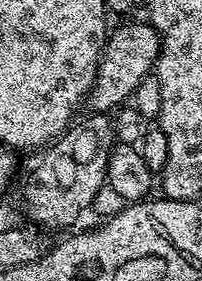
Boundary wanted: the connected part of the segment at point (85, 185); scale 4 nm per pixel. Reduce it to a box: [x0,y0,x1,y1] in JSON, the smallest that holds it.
[24,113,116,227]

